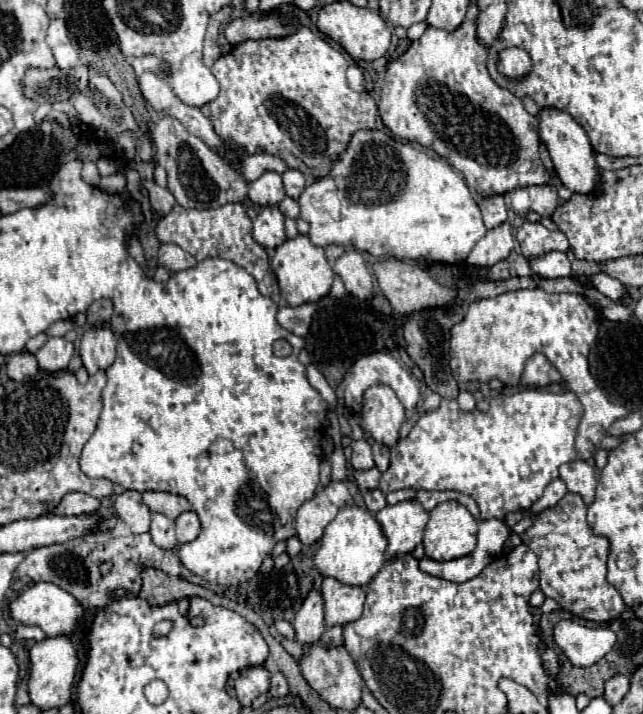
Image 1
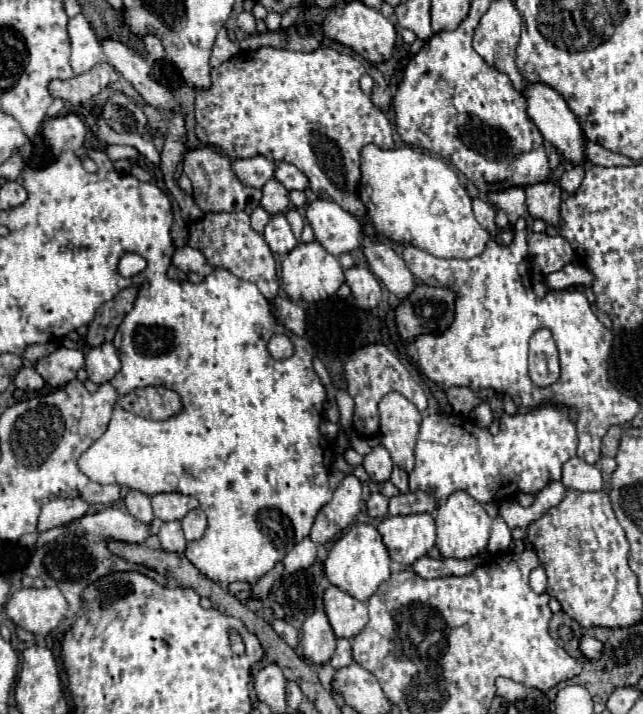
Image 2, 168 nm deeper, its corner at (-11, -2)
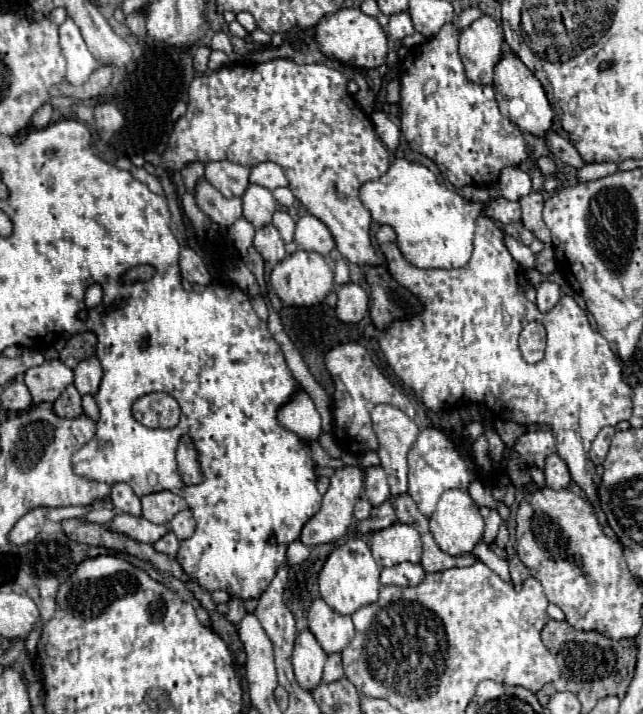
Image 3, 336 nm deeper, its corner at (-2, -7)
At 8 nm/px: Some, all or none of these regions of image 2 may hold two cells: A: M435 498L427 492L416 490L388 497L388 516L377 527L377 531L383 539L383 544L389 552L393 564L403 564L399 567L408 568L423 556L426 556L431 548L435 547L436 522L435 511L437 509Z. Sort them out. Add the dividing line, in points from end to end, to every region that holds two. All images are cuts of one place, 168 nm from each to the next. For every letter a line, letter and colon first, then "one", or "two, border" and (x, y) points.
A: two, border (434, 514), (425, 511), (404, 515), (388, 515)

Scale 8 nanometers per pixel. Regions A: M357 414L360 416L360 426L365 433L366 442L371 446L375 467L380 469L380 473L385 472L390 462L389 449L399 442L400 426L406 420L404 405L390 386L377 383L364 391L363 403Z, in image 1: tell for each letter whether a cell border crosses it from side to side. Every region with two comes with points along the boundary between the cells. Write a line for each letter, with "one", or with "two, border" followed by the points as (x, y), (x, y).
A: two, border (365, 435), (371, 435), (378, 442), (385, 444), (389, 448)

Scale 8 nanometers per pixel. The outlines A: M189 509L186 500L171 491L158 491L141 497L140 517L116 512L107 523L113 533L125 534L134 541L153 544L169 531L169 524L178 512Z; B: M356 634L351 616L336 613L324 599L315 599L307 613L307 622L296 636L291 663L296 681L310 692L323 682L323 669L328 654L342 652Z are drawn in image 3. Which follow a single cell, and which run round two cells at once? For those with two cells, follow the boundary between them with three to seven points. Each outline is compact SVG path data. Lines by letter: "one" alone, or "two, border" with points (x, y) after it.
A: two, border (141, 516), (151, 522), (168, 526)
B: two, border (304, 626), (316, 640), (327, 654)

